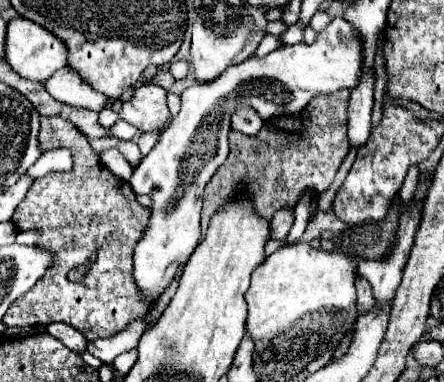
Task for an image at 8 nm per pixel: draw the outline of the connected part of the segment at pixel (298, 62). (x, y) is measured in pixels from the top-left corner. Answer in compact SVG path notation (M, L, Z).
M336 17L328 23L328 27L324 31L320 31L316 35L316 41L312 45L304 45L304 43L290 45L290 47L286 45L286 47L280 47L280 49L268 53L262 59L250 57L248 61L242 61L240 65L228 67L220 77L216 77L210 83L196 83L196 85L184 89L180 113L172 119L168 129L164 129L164 133L156 141L154 149L142 159L142 163L136 167L136 171L132 173L132 179L130 179L132 189L142 189L142 193L148 193L152 199L150 221L142 233L142 239L136 243L136 249L134 249L134 273L132 273L138 291L142 293L142 297L148 301L150 307L142 317L132 319L126 325L126 329L122 329L120 333L100 339L100 341L94 341L94 343L88 343L90 355L94 355L110 365L116 355L136 349L144 331L150 329L150 311L156 307L160 295L168 289L168 285L176 277L178 267L186 265L186 261L198 247L202 195L204 195L204 187L210 181L210 177L216 173L216 169L228 157L228 131L230 131L232 109L242 103L252 105L260 113L262 119L272 119L274 115L282 115L282 113L298 113L316 95L326 95L326 93L334 93L340 89L348 89L348 91L356 89L360 85L364 71L366 71L366 67L364 67L360 35L352 29L352 25L348 21L344 21L342 17Z

